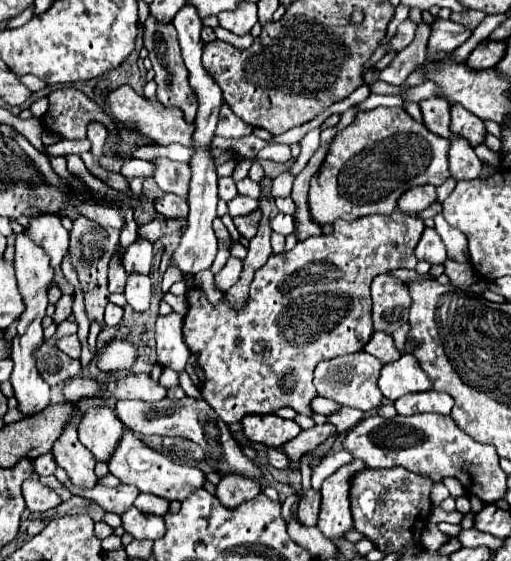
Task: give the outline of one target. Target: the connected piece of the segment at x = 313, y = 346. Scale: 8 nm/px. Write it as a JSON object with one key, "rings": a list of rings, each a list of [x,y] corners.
{"rings":[[[396,209],[392,215],[368,215],[364,219],[356,219],[356,221],[342,221],[338,219],[334,223],[334,233],[332,235],[320,235],[320,237],[308,237],[304,241],[298,241],[296,247],[292,251],[286,251],[286,253],[272,253],[266,261],[264,267],[260,267],[256,273],[254,273],[254,279],[250,283],[250,293],[248,293],[248,299],[246,303],[240,307],[240,309],[234,309],[226,297],[220,299],[218,305],[212,305],[206,297],[206,293],[200,289],[200,287],[194,287],[190,289],[190,293],[186,295],[186,301],[188,301],[188,313],[184,317],[184,341],[190,349],[190,353],[198,355],[198,365],[204,373],[204,381],[202,381],[202,397],[204,401],[208,401],[212,405],[212,409],[218,413],[218,417],[224,421],[224,423],[238,423],[242,421],[242,417],[246,413],[260,413],[260,415],[266,415],[266,413],[276,413],[278,409],[282,407],[292,407],[296,413],[302,413],[302,415],[312,415],[312,409],[310,409],[310,401],[316,397],[316,389],[312,385],[312,371],[314,367],[320,363],[320,361],[326,361],[326,359],[334,359],[338,355],[348,355],[348,353],[354,353],[354,351],[360,351],[368,339],[372,337],[372,319],[370,319],[370,311],[372,311],[372,301],[370,301],[370,283],[376,275],[380,273],[388,273],[392,269],[414,269],[418,259],[414,255],[414,249],[416,249],[416,243],[420,241],[420,235],[424,231],[424,221],[416,215],[410,215],[410,213],[400,213],[400,209]]]}

